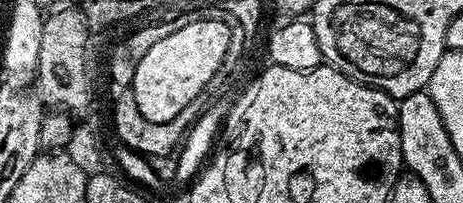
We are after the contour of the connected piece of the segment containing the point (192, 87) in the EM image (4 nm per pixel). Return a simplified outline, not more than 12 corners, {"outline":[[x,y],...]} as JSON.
{"outline":[[207,17],[156,41],[132,90],[172,121],[220,69],[228,25]]}

